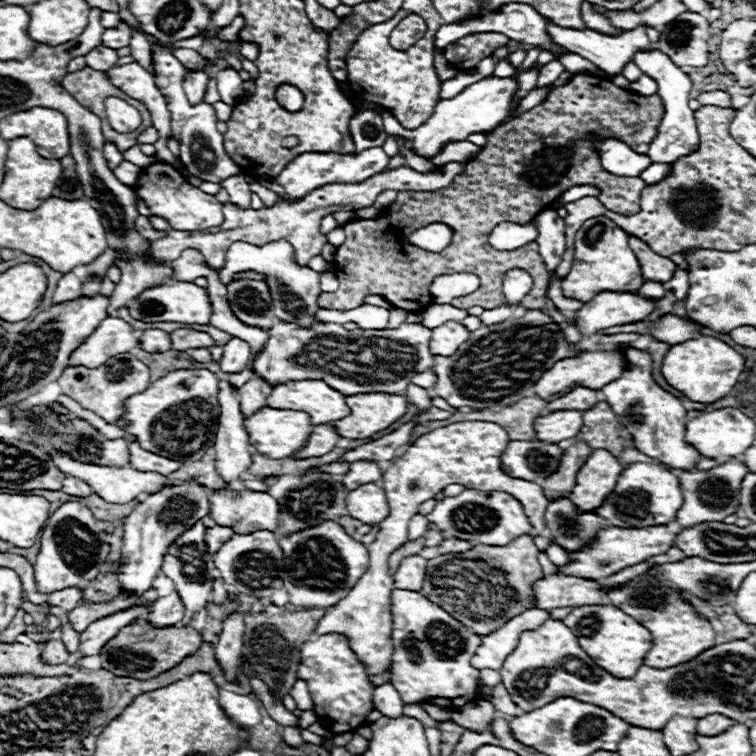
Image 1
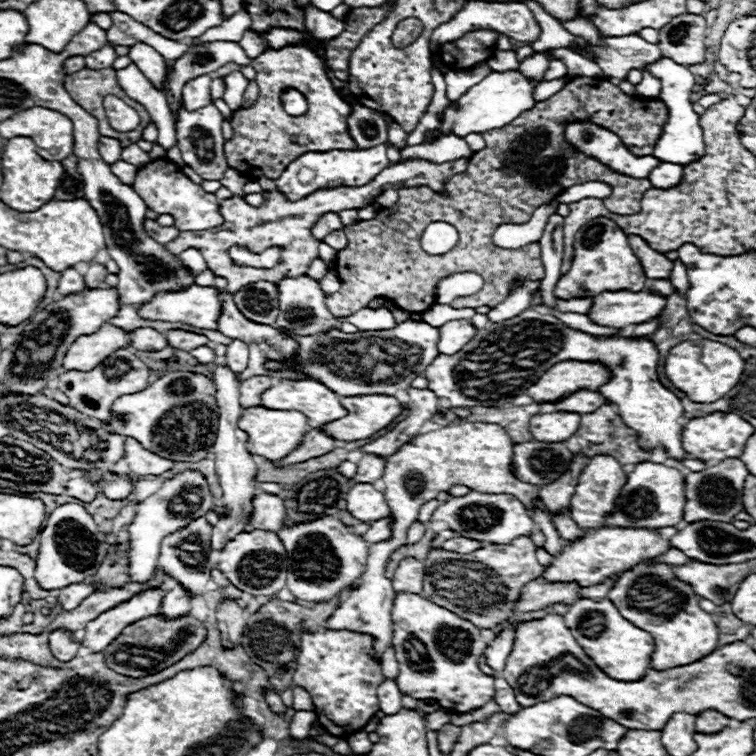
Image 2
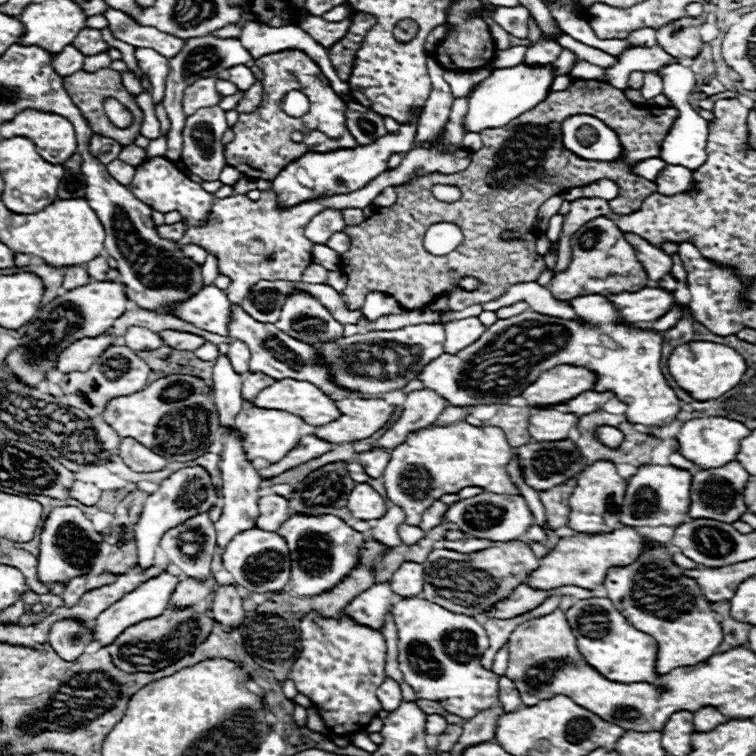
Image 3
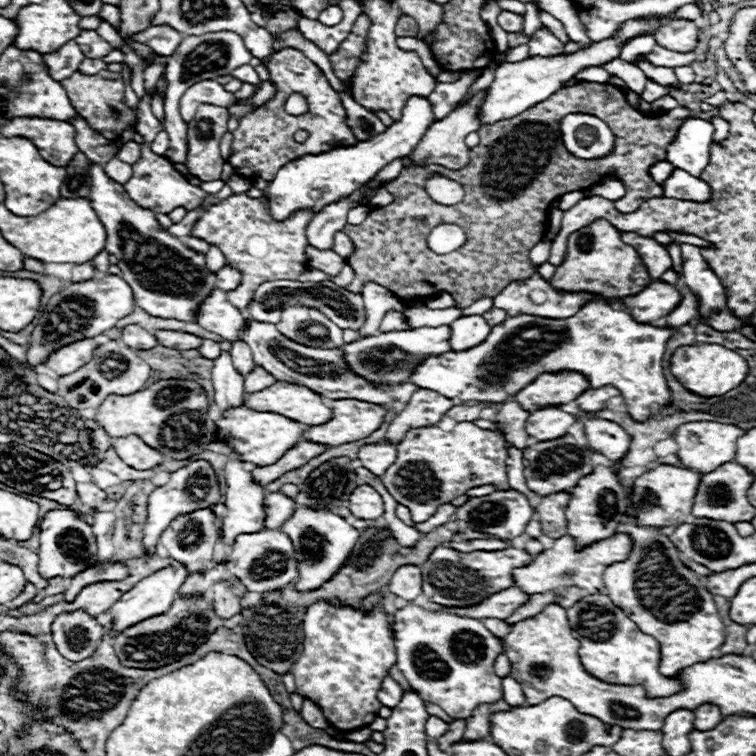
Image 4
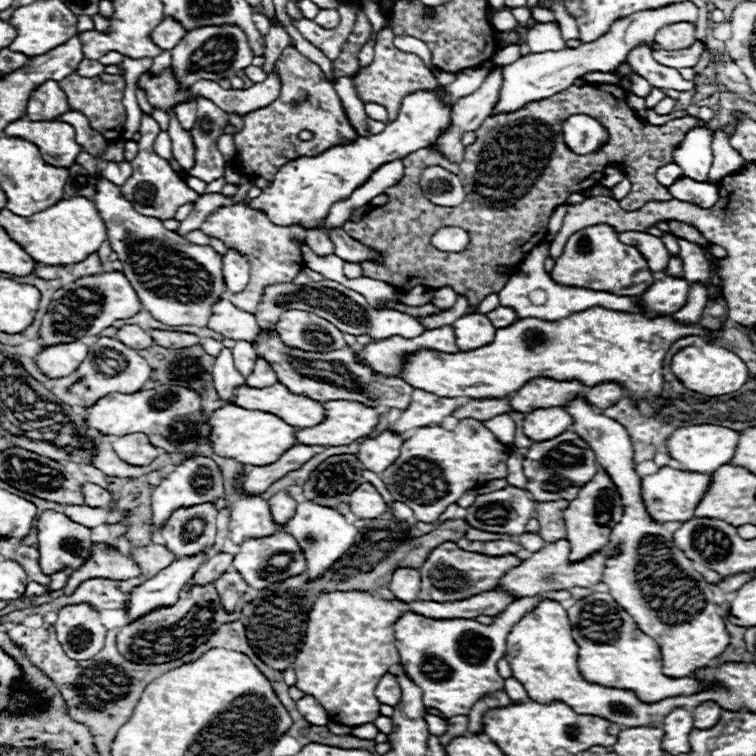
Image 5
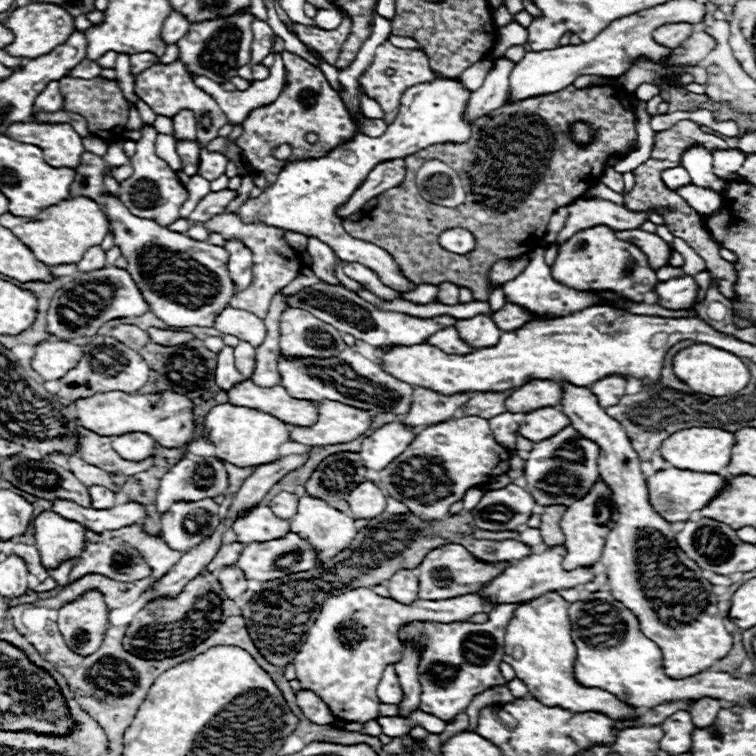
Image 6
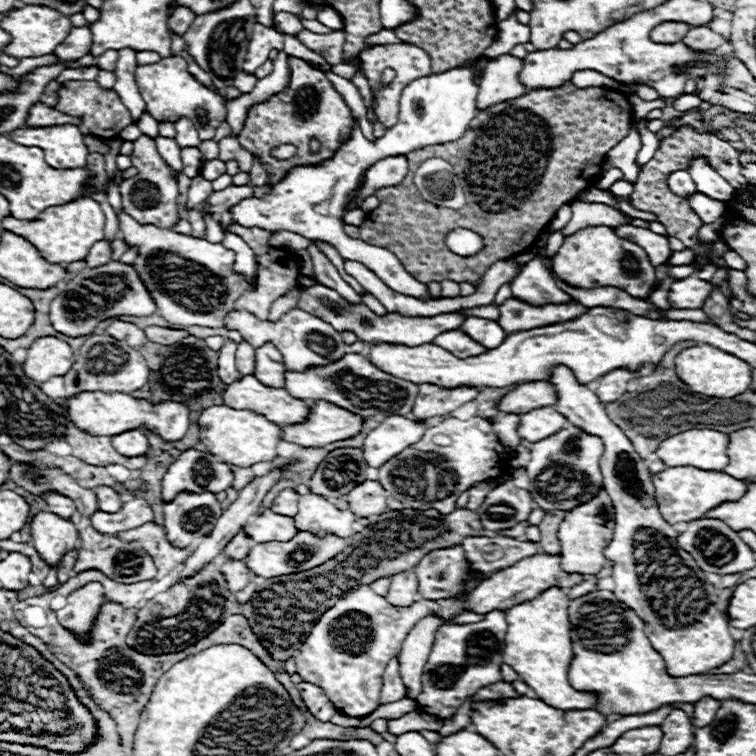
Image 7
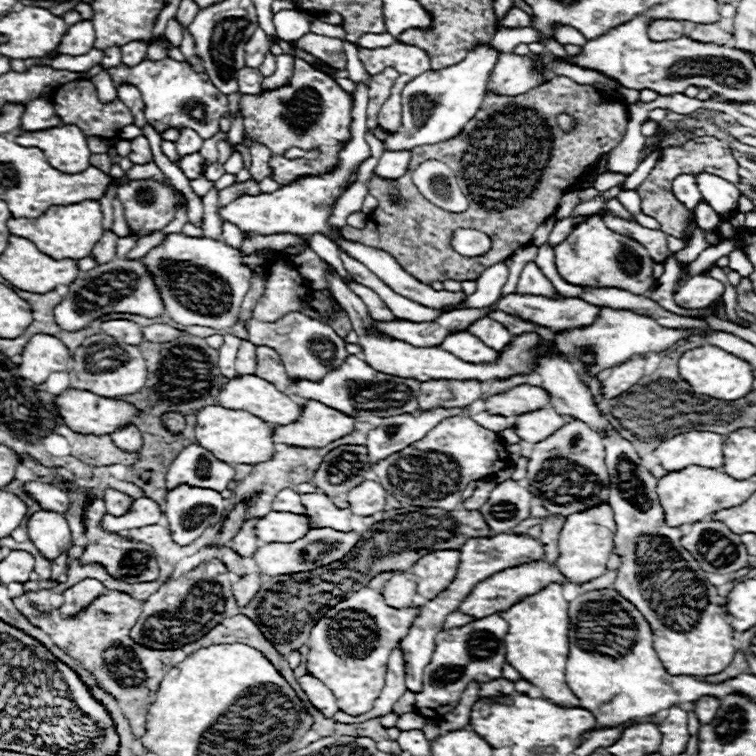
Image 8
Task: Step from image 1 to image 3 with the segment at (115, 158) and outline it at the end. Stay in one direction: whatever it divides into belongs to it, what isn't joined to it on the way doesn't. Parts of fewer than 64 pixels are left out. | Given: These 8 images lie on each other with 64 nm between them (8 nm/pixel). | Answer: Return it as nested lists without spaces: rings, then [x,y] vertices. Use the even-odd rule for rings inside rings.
[[[92,134],[90,136],[90,142],[88,142],[88,152],[98,158],[102,164],[108,164],[112,162],[114,158],[118,158],[122,146],[116,142],[116,140],[110,140],[110,138],[104,138],[104,136],[98,136],[98,134]]]

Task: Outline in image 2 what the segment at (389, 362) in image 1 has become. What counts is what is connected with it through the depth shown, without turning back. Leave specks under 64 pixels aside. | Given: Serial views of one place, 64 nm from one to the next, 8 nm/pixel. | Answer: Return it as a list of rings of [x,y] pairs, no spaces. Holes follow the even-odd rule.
[[[406,320],[398,324],[392,330],[370,330],[370,332],[356,332],[356,334],[344,334],[340,330],[328,332],[326,336],[308,336],[308,338],[298,338],[292,336],[300,342],[300,366],[316,380],[332,388],[334,392],[342,396],[358,396],[358,394],[368,394],[368,392],[380,392],[386,396],[392,396],[398,390],[406,390],[410,382],[420,376],[428,364],[440,354],[438,352],[438,340],[440,332],[438,328],[426,324],[426,322],[412,322]]]

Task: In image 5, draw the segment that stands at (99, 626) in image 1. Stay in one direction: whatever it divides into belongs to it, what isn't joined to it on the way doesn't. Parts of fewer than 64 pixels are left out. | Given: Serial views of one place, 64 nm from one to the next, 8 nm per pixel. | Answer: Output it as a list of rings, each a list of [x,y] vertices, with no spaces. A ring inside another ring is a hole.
[[[204,552],[196,556],[184,556],[176,562],[172,562],[168,568],[158,572],[158,576],[150,578],[142,586],[138,586],[130,594],[130,620],[142,616],[144,612],[150,612],[158,606],[168,606],[178,600],[180,590],[186,586],[188,580],[196,574],[198,566],[208,560]]]

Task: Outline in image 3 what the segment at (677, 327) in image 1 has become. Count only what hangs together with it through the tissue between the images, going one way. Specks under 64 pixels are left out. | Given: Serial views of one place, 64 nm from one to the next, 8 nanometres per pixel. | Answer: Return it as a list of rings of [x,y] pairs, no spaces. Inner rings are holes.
[[[520,282],[516,284],[516,288],[508,288],[498,300],[486,302],[484,310],[500,310],[504,306],[512,306],[522,300],[530,306],[532,312],[562,318],[562,320],[576,318],[576,312],[568,302],[556,300],[551,292],[538,282]]]

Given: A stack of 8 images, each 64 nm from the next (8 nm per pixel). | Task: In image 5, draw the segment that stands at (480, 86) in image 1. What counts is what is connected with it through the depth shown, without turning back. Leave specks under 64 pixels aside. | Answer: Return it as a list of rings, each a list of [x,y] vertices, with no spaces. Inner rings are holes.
[[[650,10],[648,12],[636,12],[632,16],[616,20],[610,30],[600,36],[594,42],[580,44],[578,48],[562,48],[558,52],[540,52],[540,54],[526,54],[520,60],[504,66],[504,84],[502,94],[498,100],[496,112],[514,112],[516,108],[522,108],[524,104],[532,100],[542,100],[548,96],[554,96],[568,86],[574,84],[576,78],[588,74],[588,72],[614,72],[620,64],[626,62],[626,56],[630,50],[634,50],[640,44],[648,44],[652,48],[658,48],[654,42],[654,32],[650,32]]]

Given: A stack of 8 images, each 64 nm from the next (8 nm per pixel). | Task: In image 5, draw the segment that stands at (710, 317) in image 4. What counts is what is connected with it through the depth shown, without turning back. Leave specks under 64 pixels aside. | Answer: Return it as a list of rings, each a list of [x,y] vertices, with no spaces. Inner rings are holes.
[[[678,238],[678,246],[680,246],[680,258],[682,258],[682,262],[684,262],[684,266],[682,266],[682,276],[688,280],[688,282],[706,282],[708,286],[710,286],[710,294],[716,294],[716,296],[720,296],[722,292],[718,292],[718,288],[714,288],[712,284],[710,284],[710,278],[708,278],[708,274],[710,274],[710,264],[708,264],[708,260],[704,258],[704,254],[702,254],[702,250],[698,248],[698,246],[694,246],[694,244],[690,244],[688,240],[682,240],[682,238]]]

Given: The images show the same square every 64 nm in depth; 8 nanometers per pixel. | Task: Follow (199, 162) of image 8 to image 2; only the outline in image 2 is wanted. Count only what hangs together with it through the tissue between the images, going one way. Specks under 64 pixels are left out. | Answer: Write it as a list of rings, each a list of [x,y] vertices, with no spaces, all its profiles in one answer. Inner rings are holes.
[[[206,42],[206,44],[190,44],[188,54],[172,62],[172,72],[168,76],[166,100],[172,110],[174,120],[178,120],[178,108],[182,98],[182,88],[190,80],[212,74],[224,64],[234,62],[238,66],[250,64],[250,58],[242,50],[238,42]]]

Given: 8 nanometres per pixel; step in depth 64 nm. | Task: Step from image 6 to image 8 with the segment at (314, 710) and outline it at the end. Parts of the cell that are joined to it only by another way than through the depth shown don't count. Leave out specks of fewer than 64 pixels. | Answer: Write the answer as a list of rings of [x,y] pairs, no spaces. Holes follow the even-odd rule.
[[[304,674],[304,676],[300,676],[298,682],[300,682],[302,690],[308,694],[310,702],[312,702],[318,710],[322,710],[326,716],[334,716],[334,714],[338,712],[336,698],[334,698],[332,690],[326,688],[318,678],[314,678],[314,676],[310,676],[310,674]]]

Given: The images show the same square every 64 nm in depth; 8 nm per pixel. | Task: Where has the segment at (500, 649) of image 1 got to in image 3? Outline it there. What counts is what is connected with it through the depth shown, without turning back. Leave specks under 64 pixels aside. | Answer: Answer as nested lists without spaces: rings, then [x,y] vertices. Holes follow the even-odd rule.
[[[502,648],[496,652],[496,658],[492,662],[492,672],[496,672],[498,676],[504,676],[506,668],[508,668],[508,650]]]

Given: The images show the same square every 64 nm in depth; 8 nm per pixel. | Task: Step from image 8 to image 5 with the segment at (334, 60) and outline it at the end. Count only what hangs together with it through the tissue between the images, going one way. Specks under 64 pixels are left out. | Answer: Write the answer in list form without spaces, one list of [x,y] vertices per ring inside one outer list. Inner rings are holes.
[[[341,2],[337,10],[341,20],[336,28],[322,28],[314,24],[314,20],[306,20],[306,18],[294,22],[300,34],[318,50],[322,50],[330,60],[336,60],[336,56],[340,54],[342,44],[352,34],[354,20],[356,20],[356,10],[349,3]]]

